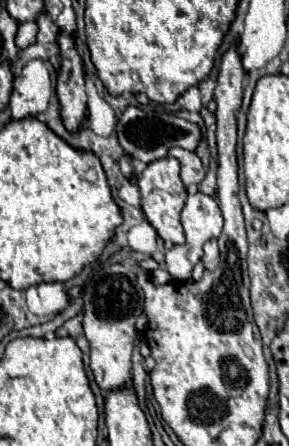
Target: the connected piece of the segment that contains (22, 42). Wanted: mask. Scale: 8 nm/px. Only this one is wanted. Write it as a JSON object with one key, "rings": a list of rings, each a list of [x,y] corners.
{"rings":[[[22,22],[20,28],[18,28],[18,36],[16,36],[18,46],[20,48],[30,46],[36,40],[36,34],[38,34],[38,24],[36,22]]]}

